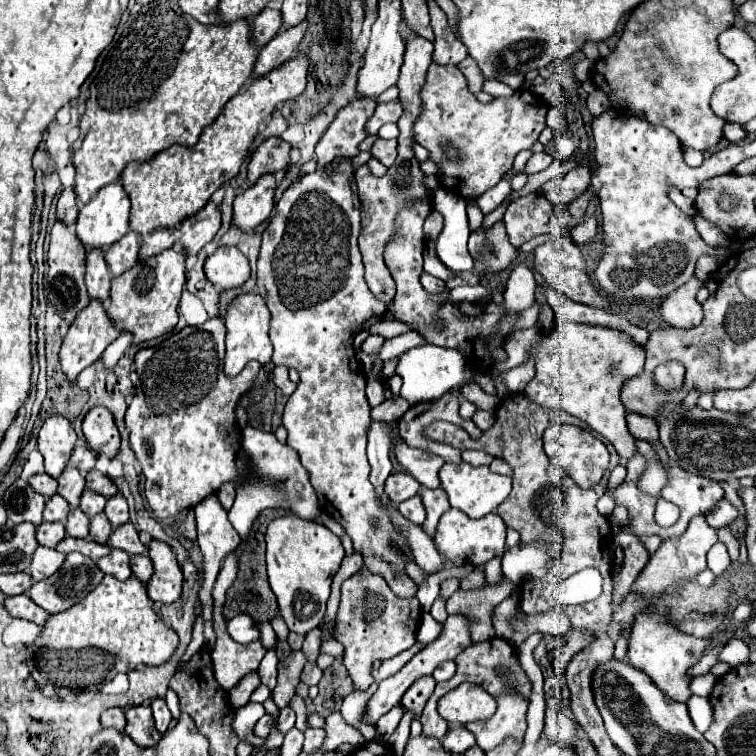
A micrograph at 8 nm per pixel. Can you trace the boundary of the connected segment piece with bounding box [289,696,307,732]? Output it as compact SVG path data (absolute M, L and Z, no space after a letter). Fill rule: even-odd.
M295 696L295 698L289 702L289 706L291 706L291 708L295 710L295 714L297 714L297 724L295 724L295 726L303 732L303 730L307 728L307 724L305 724L305 712L307 712L307 710L305 710L305 702L303 702L299 696Z

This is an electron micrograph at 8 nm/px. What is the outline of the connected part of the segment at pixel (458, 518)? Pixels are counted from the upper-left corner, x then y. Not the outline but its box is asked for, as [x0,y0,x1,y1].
[433,508,505,566]

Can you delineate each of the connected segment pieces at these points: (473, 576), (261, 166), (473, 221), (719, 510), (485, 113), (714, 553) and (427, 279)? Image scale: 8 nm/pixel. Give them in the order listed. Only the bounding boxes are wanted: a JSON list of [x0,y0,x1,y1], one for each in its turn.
[[461,568,485,590],[247,138,291,182],[467,206,483,232],[707,498,739,529],[413,62,547,200],[707,544,731,576],[421,272,445,294]]

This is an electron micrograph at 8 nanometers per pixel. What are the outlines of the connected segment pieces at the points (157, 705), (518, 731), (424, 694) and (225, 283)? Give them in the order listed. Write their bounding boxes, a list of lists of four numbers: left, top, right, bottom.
[[151,698,171,734],[467,692,529,752],[401,676,435,716],[205,246,249,290]]

